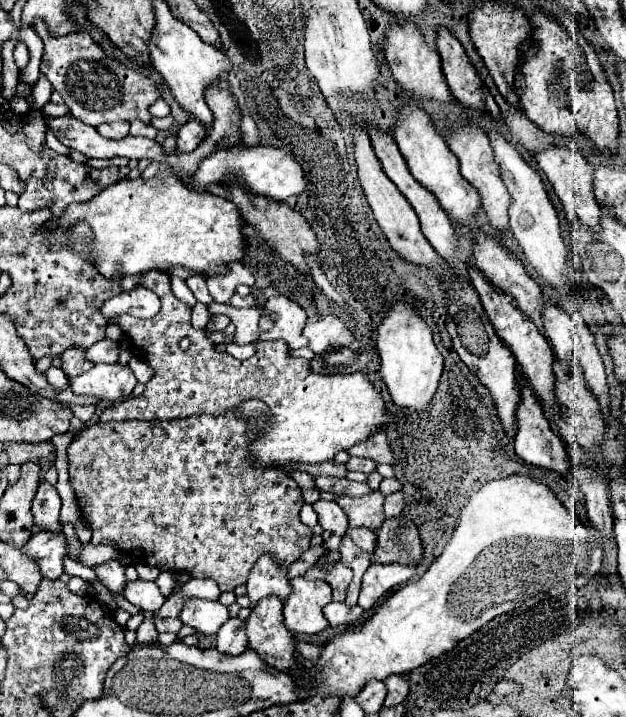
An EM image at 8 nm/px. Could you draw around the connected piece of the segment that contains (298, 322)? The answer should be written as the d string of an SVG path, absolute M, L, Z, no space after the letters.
M271 296L271 298L265 300L263 310L267 314L277 314L277 318L271 320L273 328L271 330L261 330L261 334L257 336L255 342L261 342L261 340L285 340L289 348L307 346L307 340L301 334L307 314L299 304L291 302L285 296Z

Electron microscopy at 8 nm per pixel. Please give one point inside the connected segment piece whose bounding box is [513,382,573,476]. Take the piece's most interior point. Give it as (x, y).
(536, 443)

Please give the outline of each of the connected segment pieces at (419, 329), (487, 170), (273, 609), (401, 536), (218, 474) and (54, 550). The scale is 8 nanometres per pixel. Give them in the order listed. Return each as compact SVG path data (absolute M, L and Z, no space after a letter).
M397 302L387 314L383 324L377 328L377 352L381 356L381 378L389 388L393 404L397 408L427 412L429 404L437 392L439 378L443 374L443 356L435 348L429 326L419 318L419 314Z
M465 124L465 126L455 126L453 134L447 138L447 144L451 148L451 152L459 158L459 164L461 164L461 176L471 184L475 186L475 190L481 194L481 202L483 202L483 208L485 208L485 214L491 222L493 228L497 228L499 232L507 234L509 232L509 206L511 206L511 196L501 180L501 174L499 174L499 166L495 164L493 160L493 148L489 144L489 138L477 128L477 126L471 126L471 124Z
M267 598L267 600L261 600L251 610L251 616L247 618L247 626L245 626L247 628L247 648L257 652L267 666L273 666L279 672L287 672L295 678L295 674L301 674L299 660L297 660L297 648L295 648L293 634L283 624L281 608L283 608L283 604L279 600Z
M405 516L387 518L381 528L377 528L377 546L373 550L375 564L403 564L417 566L423 548L419 540L417 526Z
M191 416L187 420L155 420L155 422L107 422L83 428L81 434L71 442L67 448L69 458L69 484L75 490L77 504L81 506L81 516L87 522L89 530L93 532L93 544L111 544L121 552L129 554L131 558L137 556L145 564L159 566L167 572L187 572L193 578L211 578L217 582L221 592L233 592L237 586L247 584L247 576L253 564L263 554L271 554L277 558L281 568L287 568L299 554L309 548L311 528L307 528L299 520L299 510L303 506L303 498L299 486L281 470L275 468L271 472L259 472L259 468L247 468L247 424L245 418L237 416Z
M37 532L23 546L23 552L37 560L43 578L59 580L65 570L63 560L67 556L67 538L63 532Z

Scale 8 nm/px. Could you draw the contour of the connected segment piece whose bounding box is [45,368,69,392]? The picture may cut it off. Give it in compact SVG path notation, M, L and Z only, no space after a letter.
M49 368L45 374L47 374L47 382L51 382L51 386L57 388L59 392L65 390L65 388L69 388L69 386L65 386L65 384L67 384L65 374L63 374L59 368Z

